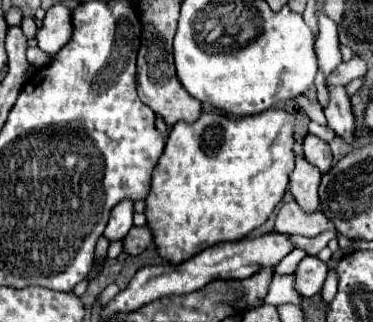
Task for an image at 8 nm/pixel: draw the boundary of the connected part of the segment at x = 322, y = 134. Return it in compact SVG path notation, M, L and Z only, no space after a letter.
M311 122L308 132L316 135L327 143L331 142L336 136L334 131L330 131L330 129L326 129L325 126L321 126L314 122Z

